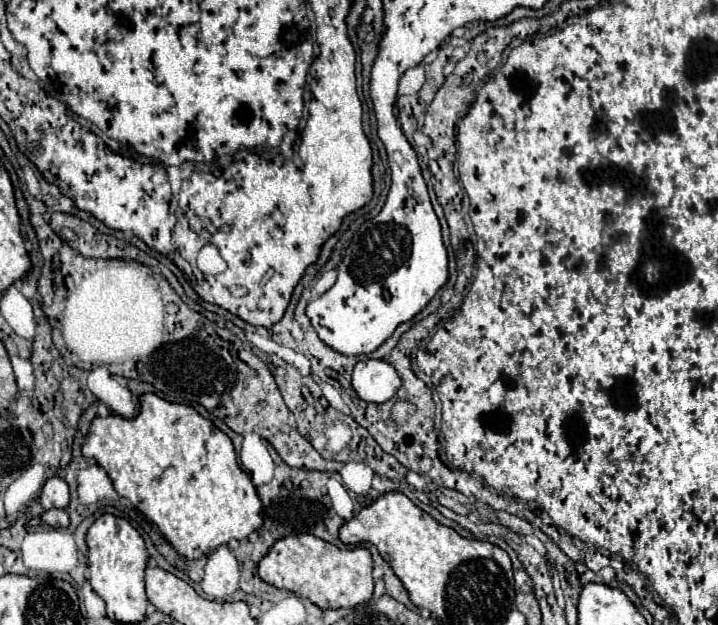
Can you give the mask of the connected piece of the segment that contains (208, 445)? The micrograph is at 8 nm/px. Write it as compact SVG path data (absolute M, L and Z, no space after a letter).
M152 393L140 397L140 413L134 419L120 415L96 417L90 425L90 435L82 447L82 455L94 459L106 469L120 497L126 497L146 517L150 517L164 537L174 543L174 549L186 559L202 559L230 539L246 539L262 527L262 501L248 473L238 465L234 445L226 433L204 419L196 409L180 403L170 403Z

